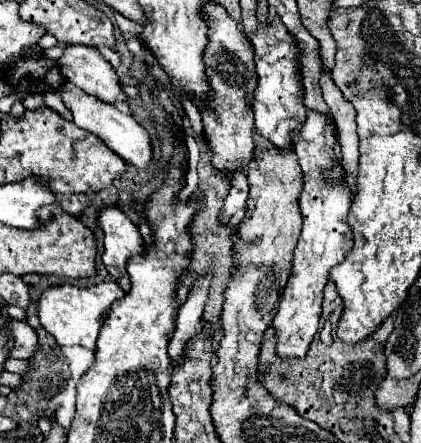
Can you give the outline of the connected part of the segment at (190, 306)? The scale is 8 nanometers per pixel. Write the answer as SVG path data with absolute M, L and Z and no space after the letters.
M209 278L199 280L197 286L189 292L187 302L179 308L175 332L169 342L169 356L173 362L177 362L183 356L183 346L187 346L187 342L195 334L199 334L199 330L203 328L201 326L201 312L203 312L203 304L207 300L207 288L209 288Z

